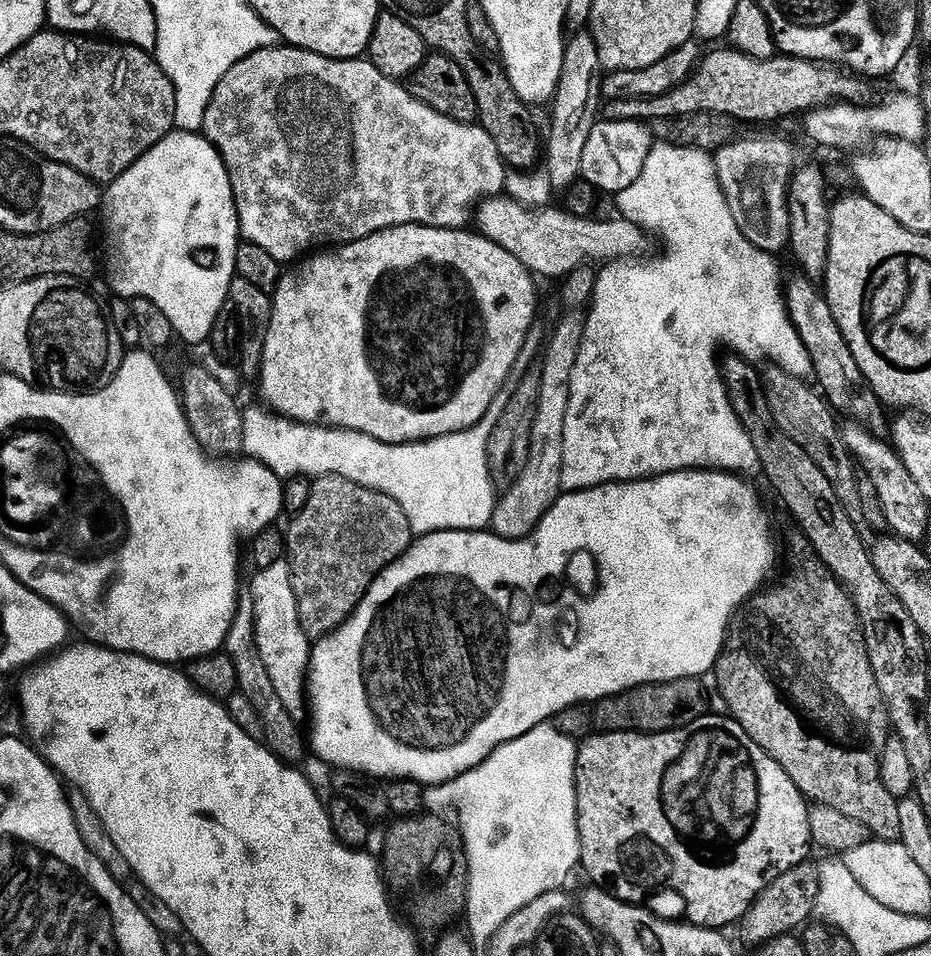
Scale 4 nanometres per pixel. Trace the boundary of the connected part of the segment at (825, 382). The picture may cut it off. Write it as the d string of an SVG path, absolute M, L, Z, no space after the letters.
M800 274L800 277L787 281L785 295L792 325L798 330L799 337L811 356L814 377L820 381L819 389L832 410L864 425L873 434L883 433L883 428L884 431L886 428L883 403L864 379L858 362L850 353L849 344L834 318L827 297L821 293L819 295L816 288L817 285L807 275Z

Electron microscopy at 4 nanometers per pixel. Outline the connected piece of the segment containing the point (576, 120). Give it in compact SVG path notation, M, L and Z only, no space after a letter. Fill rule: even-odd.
M581 30L567 41L564 50L564 70L560 74L558 89L560 88L560 109L556 112L556 121L552 124L552 141L548 144L548 152L561 164L562 167L573 167L574 154L583 150L587 140L587 127L580 128L580 115L588 108L588 103L594 96L594 85L597 83L596 71L601 71L600 45L597 37L588 33L588 30Z

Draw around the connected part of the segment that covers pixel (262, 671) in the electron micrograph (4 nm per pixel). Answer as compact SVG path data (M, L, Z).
M237 618L232 623L232 628L228 632L226 641L227 655L231 656L234 662L234 670L238 670L239 691L244 692L244 696L249 705L256 709L260 715L260 723L264 725L264 734L271 751L275 752L285 764L289 766L300 766L304 760L304 748L306 752L306 736L300 733L297 717L282 706L282 698L278 698L277 691L274 690L274 682L268 673L268 667L264 664L264 659L256 651L256 638L250 631L250 624L244 618Z

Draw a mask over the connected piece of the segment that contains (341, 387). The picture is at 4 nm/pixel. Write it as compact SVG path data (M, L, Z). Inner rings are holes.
M404 224L401 228L387 228L353 244L313 255L299 265L301 268L297 272L289 276L287 273L271 293L272 320L263 333L264 353L258 379L260 392L264 395L263 403L271 411L293 422L348 428L351 432L373 436L383 444L414 444L421 440L433 440L439 436L465 432L467 428L481 423L488 407L495 402L500 387L507 382L536 324L536 307L540 304L540 296L536 293L537 277L525 268L518 257L479 231L468 231ZM464 320L468 320L468 340L464 340Z

